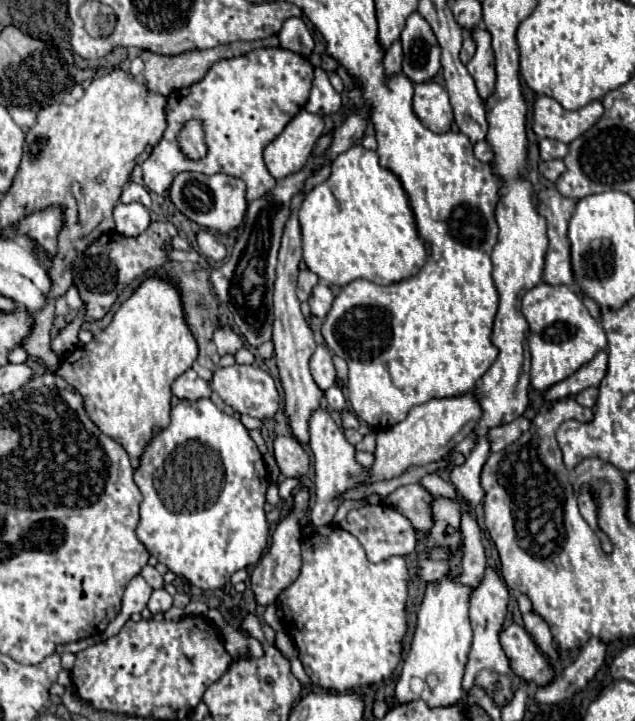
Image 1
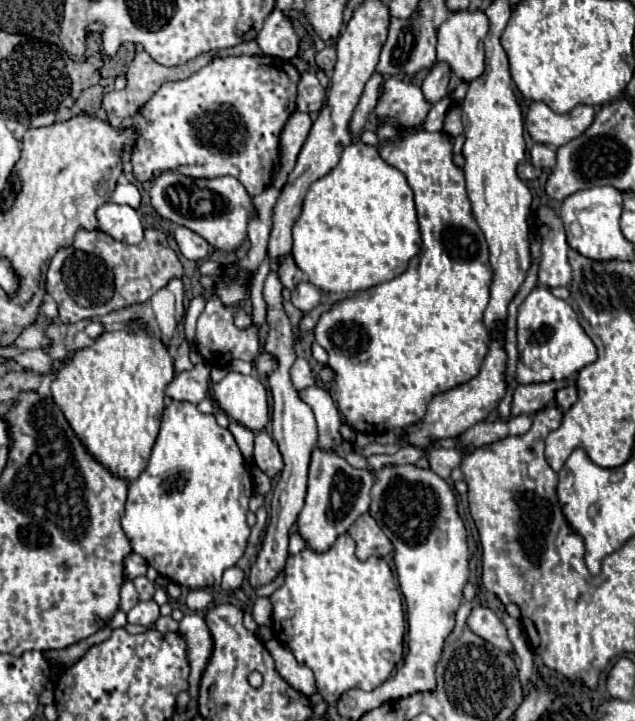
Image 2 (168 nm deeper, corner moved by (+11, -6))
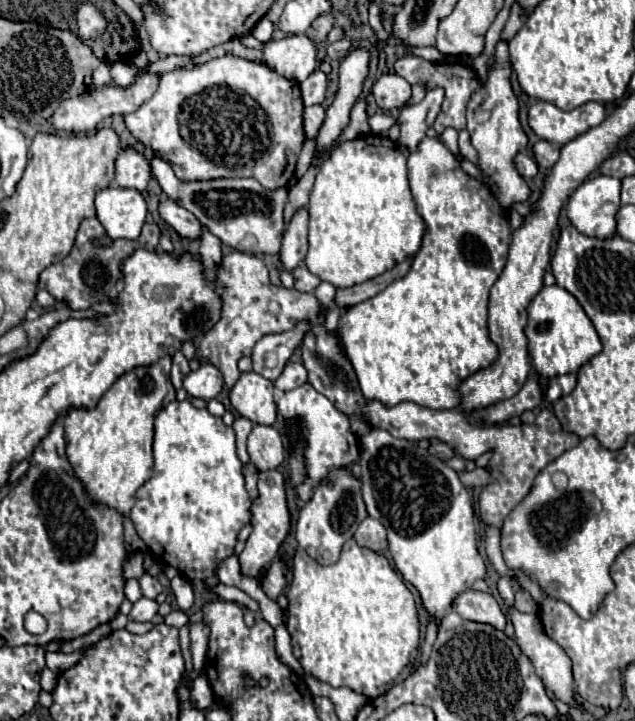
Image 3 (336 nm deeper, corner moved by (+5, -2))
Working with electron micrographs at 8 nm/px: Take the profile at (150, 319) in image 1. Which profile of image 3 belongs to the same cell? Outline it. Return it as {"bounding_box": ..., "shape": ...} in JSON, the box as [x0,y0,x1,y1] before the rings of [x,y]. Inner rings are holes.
{"bounding_box":[64,356,176,554],"shape":[[[164,356],[152,366],[134,368],[114,382],[96,408],[72,408],[68,410],[64,422],[66,456],[72,464],[74,476],[84,484],[86,496],[94,504],[104,504],[124,516],[124,546],[130,554],[146,548],[128,516],[134,506],[136,490],[146,482],[146,478],[150,478],[154,468],[154,414],[164,406],[166,400],[176,400],[176,392],[170,382],[170,362],[172,358]]]}

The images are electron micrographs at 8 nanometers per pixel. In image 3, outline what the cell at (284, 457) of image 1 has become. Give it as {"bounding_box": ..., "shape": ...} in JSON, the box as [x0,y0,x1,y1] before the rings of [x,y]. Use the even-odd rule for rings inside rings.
{"bounding_box":[248,424,284,470],"shape":[[[256,424],[248,436],[250,464],[258,470],[272,470],[284,462],[284,440],[280,432],[272,426]]]}

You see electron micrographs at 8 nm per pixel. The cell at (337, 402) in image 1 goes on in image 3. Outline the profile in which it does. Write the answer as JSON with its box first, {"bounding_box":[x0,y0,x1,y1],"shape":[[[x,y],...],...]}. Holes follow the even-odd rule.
{"bounding_box":[278,382,360,502],"shape":[[[308,382],[302,384],[302,386],[298,386],[298,388],[294,388],[294,390],[288,390],[288,392],[282,392],[282,394],[280,394],[280,398],[278,398],[278,414],[284,418],[286,428],[292,430],[292,432],[288,434],[288,444],[296,450],[296,446],[304,442],[304,448],[302,448],[304,454],[302,454],[302,458],[304,458],[306,478],[296,486],[296,494],[298,494],[298,498],[300,498],[302,502],[308,502],[308,500],[312,498],[314,490],[316,490],[320,484],[332,486],[332,484],[328,482],[328,476],[330,476],[332,470],[336,470],[336,468],[348,468],[350,464],[354,464],[354,462],[358,460],[358,456],[360,456],[358,438],[356,438],[356,436],[352,434],[352,430],[350,430],[350,420],[348,420],[348,416],[342,414],[340,410],[336,410],[336,406],[334,406],[324,394],[316,392]],[[296,426],[300,428],[300,432],[294,432]]]}

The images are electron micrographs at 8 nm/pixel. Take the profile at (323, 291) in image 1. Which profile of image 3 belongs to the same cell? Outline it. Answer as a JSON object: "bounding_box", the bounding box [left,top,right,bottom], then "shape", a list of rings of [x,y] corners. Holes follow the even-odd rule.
{"bounding_box":[292,264,320,292],"shape":[[[298,264],[292,270],[292,276],[294,276],[294,288],[298,292],[314,292],[314,288],[320,284],[320,278],[314,276],[304,264]]]}

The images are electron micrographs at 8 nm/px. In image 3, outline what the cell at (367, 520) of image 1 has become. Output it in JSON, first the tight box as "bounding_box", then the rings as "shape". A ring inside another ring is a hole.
{"bounding_box":[354,518,388,552],"shape":[[[364,518],[358,526],[358,530],[354,532],[354,540],[358,542],[358,546],[362,548],[370,548],[374,552],[384,552],[388,548],[388,540],[386,540],[386,528],[374,520],[374,518]]]}

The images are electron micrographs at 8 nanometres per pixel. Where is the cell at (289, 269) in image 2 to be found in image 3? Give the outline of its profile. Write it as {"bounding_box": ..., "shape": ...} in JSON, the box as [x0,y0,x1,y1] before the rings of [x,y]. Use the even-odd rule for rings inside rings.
{"bounding_box":[280,208,308,272],"shape":[[[298,208],[286,228],[284,240],[282,240],[282,250],[280,250],[280,260],[282,266],[292,272],[306,256],[308,250],[308,210]]]}

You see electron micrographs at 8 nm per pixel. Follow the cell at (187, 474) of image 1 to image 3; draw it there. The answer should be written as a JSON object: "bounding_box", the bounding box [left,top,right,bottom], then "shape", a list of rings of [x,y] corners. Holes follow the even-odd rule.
{"bounding_box":[130,400,250,580],"shape":[[[176,400],[164,406],[154,420],[152,450],[154,472],[152,478],[138,488],[130,518],[138,536],[146,542],[158,562],[176,568],[188,580],[206,580],[216,574],[214,570],[224,558],[232,556],[240,528],[250,522],[250,496],[244,488],[242,462],[236,456],[234,430],[226,426],[222,418],[212,416],[206,408],[198,410],[190,400]]]}

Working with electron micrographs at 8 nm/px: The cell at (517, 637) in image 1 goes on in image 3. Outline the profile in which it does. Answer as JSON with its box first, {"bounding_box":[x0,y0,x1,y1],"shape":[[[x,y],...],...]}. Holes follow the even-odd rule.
{"bounding_box":[452,590,506,630],"shape":[[[462,590],[458,598],[452,602],[452,610],[458,612],[464,620],[474,620],[474,622],[484,622],[492,624],[498,630],[504,630],[506,626],[506,616],[496,602],[496,598],[488,592],[478,592],[478,590]]]}

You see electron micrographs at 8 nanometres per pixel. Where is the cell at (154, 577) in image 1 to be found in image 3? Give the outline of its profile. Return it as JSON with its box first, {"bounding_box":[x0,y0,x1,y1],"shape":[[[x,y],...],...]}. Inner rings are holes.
{"bounding_box":[138,574,162,598],"shape":[[[144,574],[138,582],[140,582],[140,590],[146,598],[156,598],[162,592],[162,584],[158,582],[158,578],[154,578],[150,574]]]}

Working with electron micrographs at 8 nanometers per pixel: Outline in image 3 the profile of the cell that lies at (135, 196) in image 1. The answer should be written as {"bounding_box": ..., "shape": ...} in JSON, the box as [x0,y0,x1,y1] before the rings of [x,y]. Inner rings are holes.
{"bounding_box":[114,146,152,192],"shape":[[[132,146],[122,148],[116,158],[114,184],[118,184],[120,188],[136,188],[136,190],[144,192],[150,178],[152,178],[152,170],[150,170],[150,162],[144,158],[144,154],[134,150]]]}

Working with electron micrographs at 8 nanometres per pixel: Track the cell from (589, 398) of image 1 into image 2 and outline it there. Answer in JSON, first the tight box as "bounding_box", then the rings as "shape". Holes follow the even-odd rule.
{"bounding_box":[556,386,578,410],"shape":[[[568,386],[568,388],[562,388],[556,392],[556,402],[562,410],[570,410],[576,404],[576,398],[578,398],[576,386]]]}

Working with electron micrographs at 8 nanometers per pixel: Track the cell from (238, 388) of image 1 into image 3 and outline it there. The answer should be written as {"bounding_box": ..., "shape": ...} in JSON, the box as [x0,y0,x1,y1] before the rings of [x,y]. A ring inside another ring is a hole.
{"bounding_box":[230,372,276,424],"shape":[[[246,372],[230,390],[232,408],[252,424],[274,424],[276,402],[274,384],[256,372]]]}

